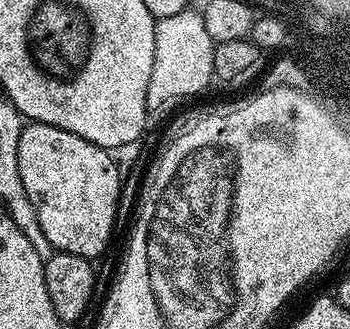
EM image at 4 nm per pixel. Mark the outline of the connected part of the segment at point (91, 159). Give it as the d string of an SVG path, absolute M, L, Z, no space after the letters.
M29 121L21 128L17 156L23 189L27 189L27 197L31 197L35 205L39 225L47 241L51 241L54 252L66 251L90 261L100 260L100 255L109 247L113 229L118 226L117 211L123 182L114 162L108 157L106 148L83 137L75 137L75 133L67 133L67 129L55 129L55 125Z

